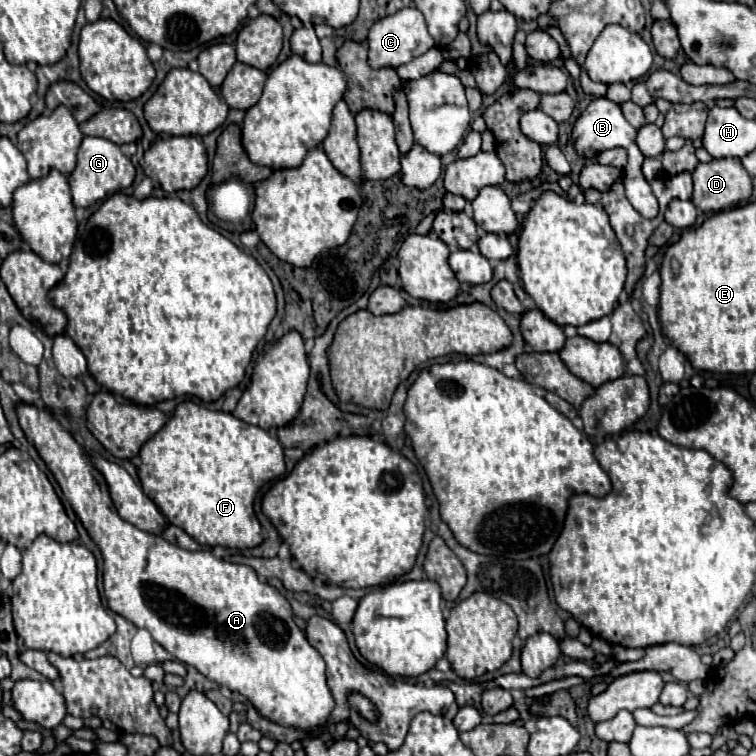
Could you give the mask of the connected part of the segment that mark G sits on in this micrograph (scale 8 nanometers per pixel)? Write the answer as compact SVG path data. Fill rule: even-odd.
M84 136L80 150L78 150L78 164L72 170L72 174L68 176L74 206L88 208L88 206L96 204L98 200L104 200L110 194L114 194L122 188L128 188L132 184L132 180L134 180L134 166L130 162L130 158L126 158L122 154L118 144L114 144L106 138L98 138L98 136Z

